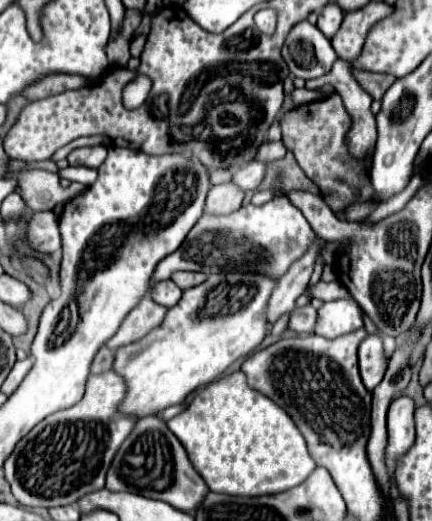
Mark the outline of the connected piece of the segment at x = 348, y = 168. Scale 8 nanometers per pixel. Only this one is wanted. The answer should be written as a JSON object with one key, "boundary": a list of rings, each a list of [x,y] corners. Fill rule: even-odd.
{"boundary":[[[337,92],[329,98],[297,106],[285,112],[281,118],[283,144],[295,154],[295,160],[303,168],[303,172],[319,186],[325,202],[333,212],[339,212],[355,202],[373,200],[369,172],[357,172],[357,164],[353,164],[353,156],[349,156],[349,146],[345,144],[351,124],[353,118],[345,110],[343,100]]]}

